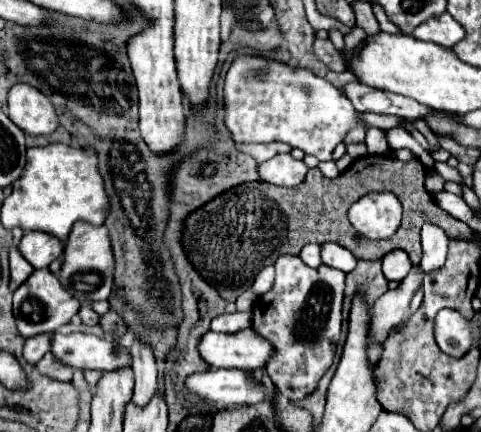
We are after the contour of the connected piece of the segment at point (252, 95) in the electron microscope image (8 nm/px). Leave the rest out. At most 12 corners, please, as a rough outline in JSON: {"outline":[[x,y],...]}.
{"outline":[[258,56],[226,74],[236,142],[318,160],[356,124],[324,78]]}

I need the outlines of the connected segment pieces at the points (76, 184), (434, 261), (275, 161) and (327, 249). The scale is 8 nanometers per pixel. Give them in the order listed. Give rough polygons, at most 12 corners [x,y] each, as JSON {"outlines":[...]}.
{"outlines":[[[28,148],[2,224],[66,242],[102,226],[110,198],[94,148]],[[424,224],[420,268],[428,274],[446,260],[448,236],[436,224]],[[278,154],[258,166],[276,186],[298,186],[308,166],[290,154]],[[338,244],[322,246],[322,262],[346,274],[356,258]]]}

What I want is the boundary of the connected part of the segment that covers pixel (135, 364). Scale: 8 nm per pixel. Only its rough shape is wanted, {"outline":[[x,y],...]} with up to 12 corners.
{"outline":[[134,340],[132,402],[144,406],[158,392],[152,348]]}

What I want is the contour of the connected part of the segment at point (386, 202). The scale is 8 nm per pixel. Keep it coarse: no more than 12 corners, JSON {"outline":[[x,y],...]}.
{"outline":[[372,192],[348,216],[372,240],[398,230],[402,206],[392,192]]}

